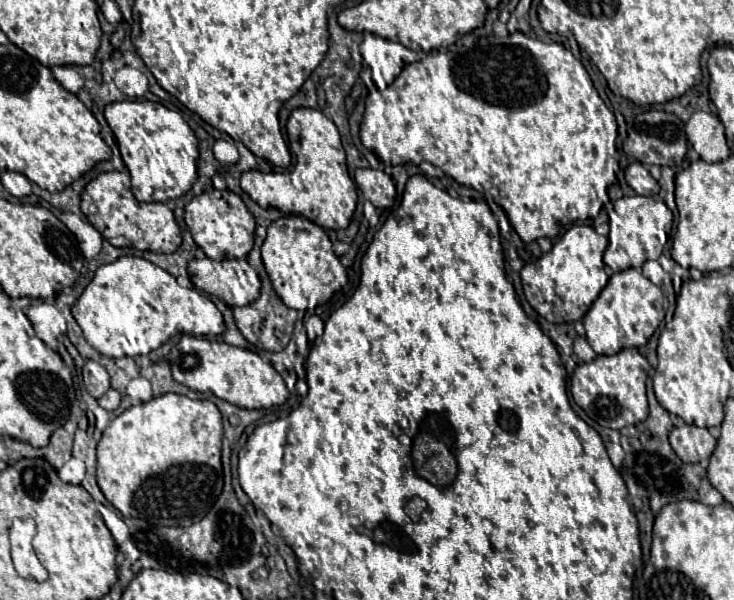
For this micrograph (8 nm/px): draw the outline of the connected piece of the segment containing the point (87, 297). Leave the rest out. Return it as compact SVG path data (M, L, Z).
M120 256L96 270L94 280L72 306L86 342L110 358L150 354L174 334L218 336L226 332L220 310L196 288L182 288L160 266L138 258Z

